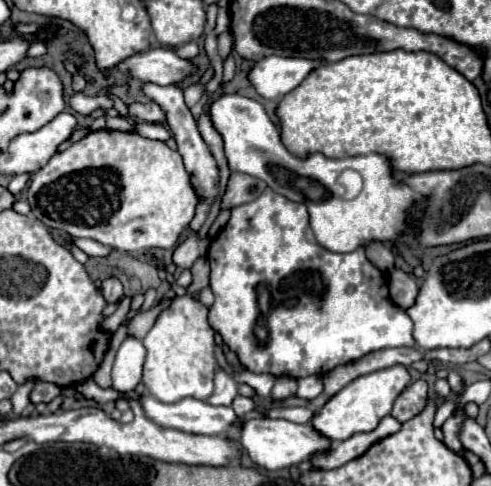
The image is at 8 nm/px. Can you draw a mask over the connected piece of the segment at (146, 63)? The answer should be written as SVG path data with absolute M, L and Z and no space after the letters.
M163 47L147 49L143 53L133 53L125 61L121 61L117 69L127 73L129 77L151 81L157 85L173 85L195 71L191 61L181 59L171 49Z

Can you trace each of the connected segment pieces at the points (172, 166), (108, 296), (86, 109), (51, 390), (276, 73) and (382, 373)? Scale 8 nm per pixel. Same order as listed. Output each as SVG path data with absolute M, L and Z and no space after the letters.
M109 129L89 131L69 149L53 155L51 161L31 179L27 199L31 213L43 225L65 231L71 237L89 237L119 251L175 247L181 233L189 229L201 201L191 185L191 175L185 171L179 151L167 147L167 143L151 141L137 133L119 133Z
M115 277L105 279L101 289L103 289L103 297L107 303L119 303L123 299L123 287L121 287L119 279L115 279Z
M73 93L73 95L69 97L69 107L71 107L75 113L89 115L91 111L113 107L113 103L111 103L111 99L109 99L107 95L99 95L99 97L87 97L87 95L83 95L83 93Z
M39 383L33 391L33 403L39 403L39 401L45 401L49 403L51 399L55 399L57 395L61 393L61 389L55 385L55 383Z
M265 57L257 61L249 79L257 93L265 99L279 99L299 87L303 79L325 61L307 61L299 57Z
M393 365L387 369L361 375L355 381L351 381L347 387L343 387L331 401L327 401L325 407L313 417L311 425L333 441L345 441L355 433L373 431L379 425L379 421L391 413L395 399L409 385L409 381L411 375L405 365Z

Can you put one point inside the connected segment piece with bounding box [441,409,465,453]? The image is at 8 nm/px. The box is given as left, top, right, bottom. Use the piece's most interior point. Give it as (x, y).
(450, 428)

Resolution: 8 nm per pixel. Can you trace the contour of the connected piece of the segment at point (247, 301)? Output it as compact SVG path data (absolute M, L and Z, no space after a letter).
M267 187L255 201L233 207L231 209L231 219L227 221L223 231L211 241L209 251L207 251L207 259L209 259L209 265L211 265L211 289L213 289L213 295L215 295L215 303L209 309L209 325L223 337L223 341L229 345L229 349L237 353L239 361L253 373L269 373L273 377L301 379L301 377L309 377L309 375L325 375L325 373L333 371L335 367L357 361L357 359L361 359L363 355L367 355L371 351L379 351L379 349L387 349L387 347L415 347L417 343L413 339L413 321L411 321L411 317L407 315L405 309L397 307L391 301L387 275L383 271L379 271L365 257L365 249L359 247L359 249L355 249L351 253L327 251L317 241L307 241L307 237L305 237L307 229L309 229L307 207L303 203L289 201L287 197L275 193L273 189Z

